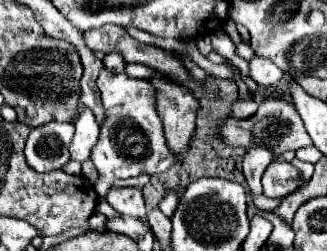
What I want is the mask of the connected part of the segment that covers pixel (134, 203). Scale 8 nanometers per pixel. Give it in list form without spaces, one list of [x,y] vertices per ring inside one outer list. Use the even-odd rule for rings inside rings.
[[[113,187],[105,195],[107,203],[123,215],[133,215],[133,217],[145,217],[145,201],[143,201],[143,191],[135,187]]]

